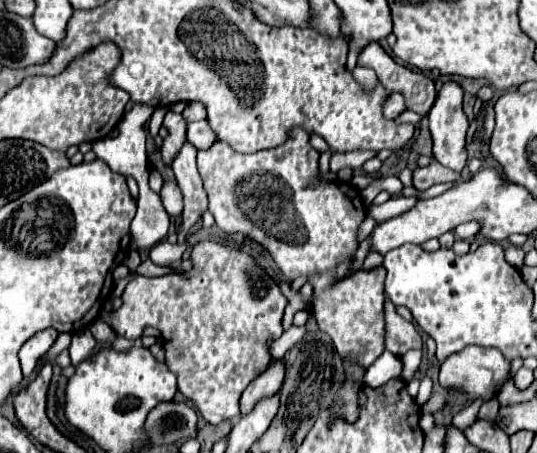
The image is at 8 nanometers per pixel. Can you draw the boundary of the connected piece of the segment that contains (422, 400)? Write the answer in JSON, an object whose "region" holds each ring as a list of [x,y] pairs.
{"region":[[[425,374],[420,382],[418,395],[416,396],[417,404],[422,407],[429,399],[432,392],[433,382],[431,378]]]}

